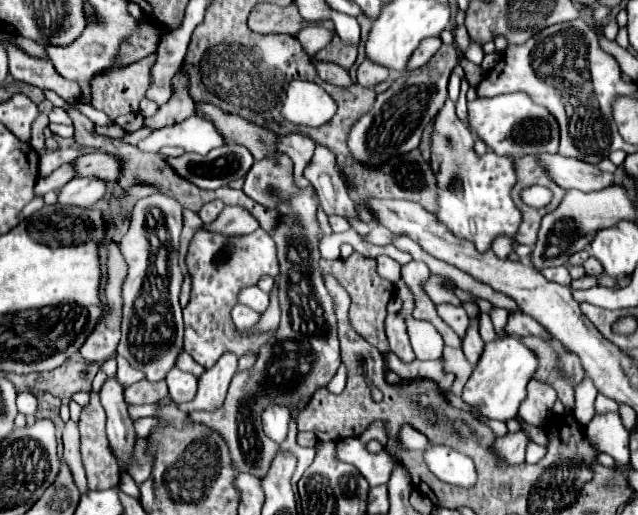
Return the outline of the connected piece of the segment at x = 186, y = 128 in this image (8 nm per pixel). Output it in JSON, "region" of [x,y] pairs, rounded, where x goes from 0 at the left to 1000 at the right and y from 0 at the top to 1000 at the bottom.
{"region":[[[301,223],[285,239],[245,250],[235,266],[219,274],[223,293],[251,293],[254,285],[282,285],[292,297],[323,301],[332,289],[351,282],[348,262],[329,243],[329,235]]]}

